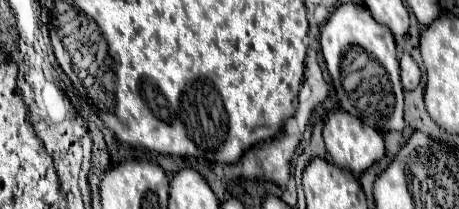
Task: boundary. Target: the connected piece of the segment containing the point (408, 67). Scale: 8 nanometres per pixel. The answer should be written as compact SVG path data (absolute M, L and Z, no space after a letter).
M404 53L400 57L400 71L402 71L402 85L404 89L416 89L420 83L420 69L416 65L416 61Z

